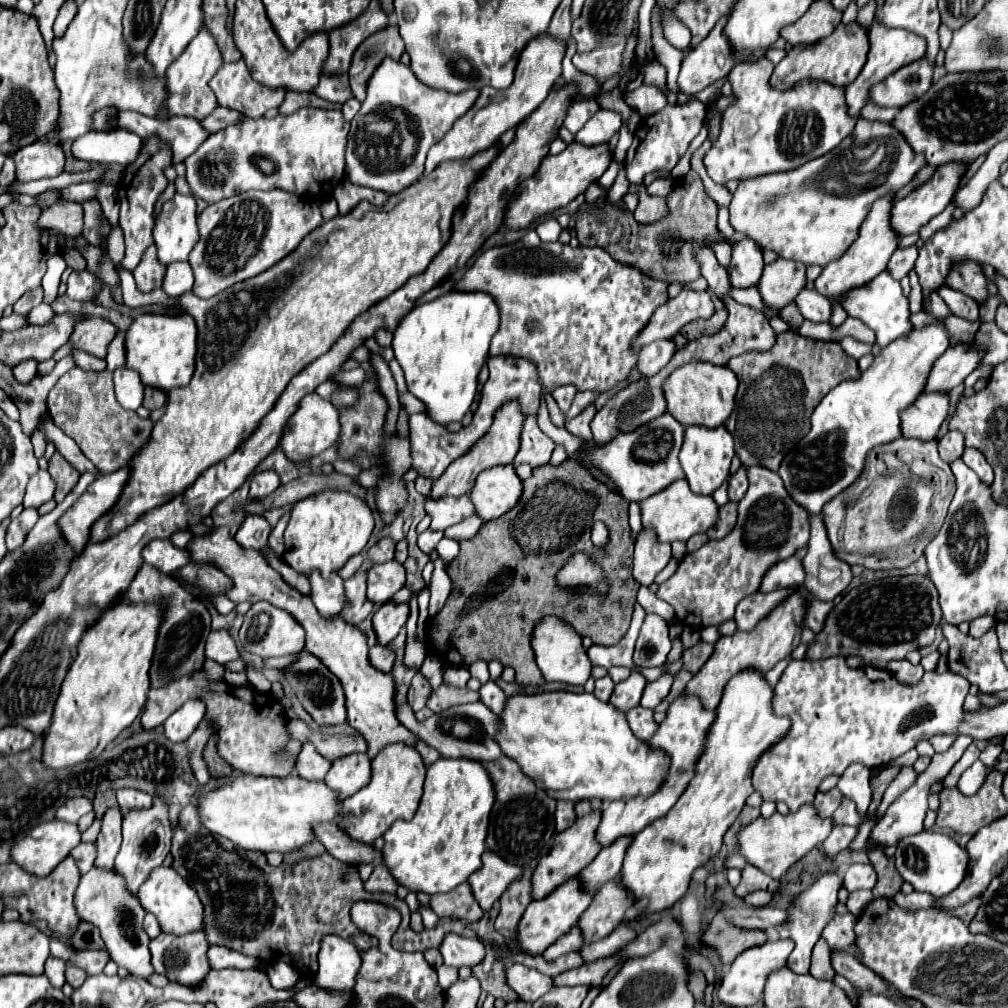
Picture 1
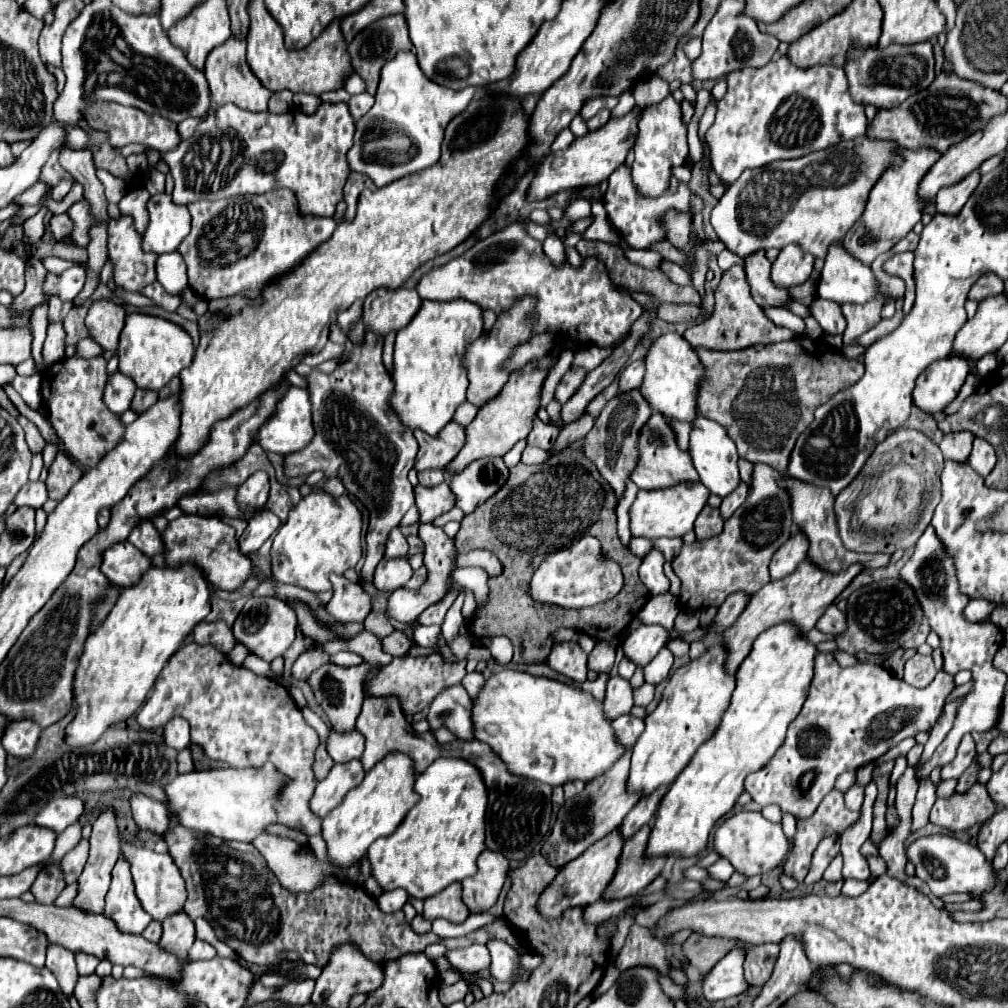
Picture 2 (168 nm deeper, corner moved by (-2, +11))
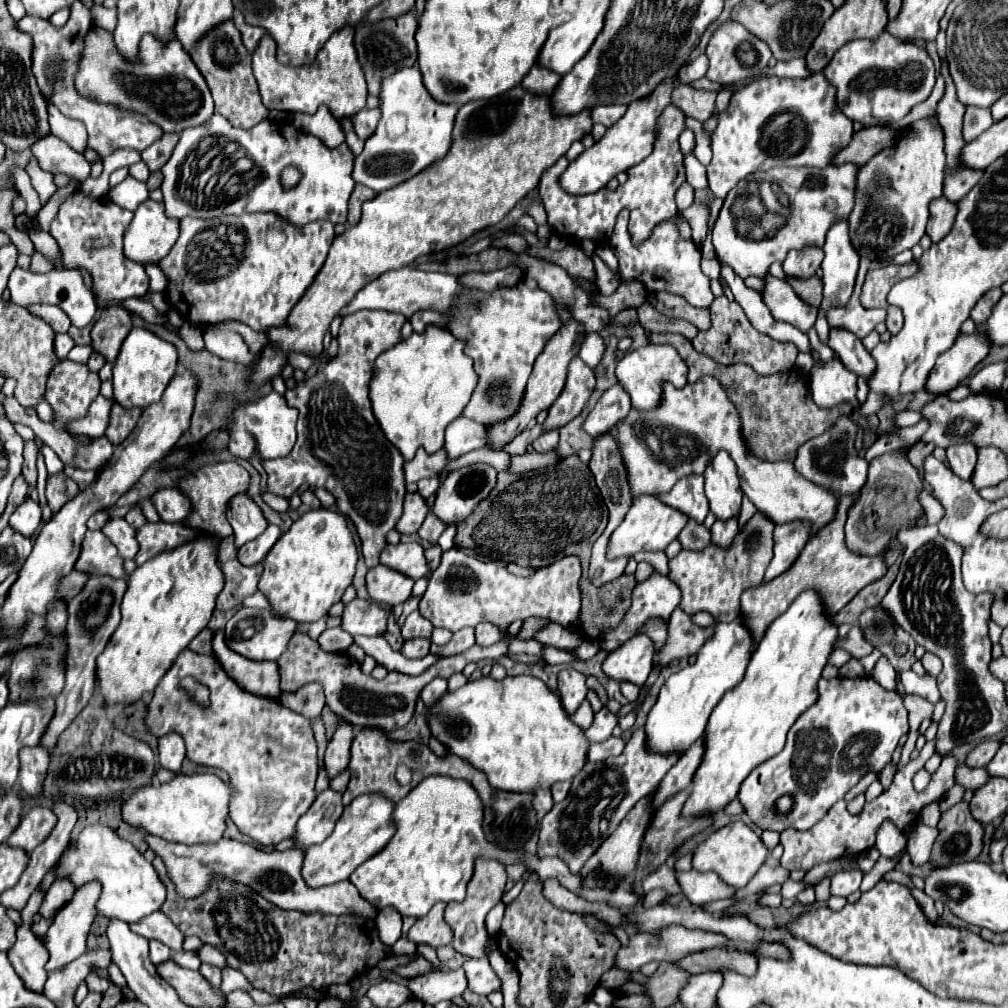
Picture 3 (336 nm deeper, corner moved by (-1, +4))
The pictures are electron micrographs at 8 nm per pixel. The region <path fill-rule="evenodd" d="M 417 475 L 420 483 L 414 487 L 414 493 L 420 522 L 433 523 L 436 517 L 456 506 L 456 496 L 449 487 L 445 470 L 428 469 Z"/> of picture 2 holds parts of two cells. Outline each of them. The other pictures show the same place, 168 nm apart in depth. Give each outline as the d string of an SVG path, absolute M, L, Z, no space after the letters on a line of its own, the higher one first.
M442 469L419 471L417 475L419 484L425 487L433 487L447 480L445 470Z
M448 480L433 487L416 485L414 493L421 523L433 523L436 517L456 506L456 496L452 493Z

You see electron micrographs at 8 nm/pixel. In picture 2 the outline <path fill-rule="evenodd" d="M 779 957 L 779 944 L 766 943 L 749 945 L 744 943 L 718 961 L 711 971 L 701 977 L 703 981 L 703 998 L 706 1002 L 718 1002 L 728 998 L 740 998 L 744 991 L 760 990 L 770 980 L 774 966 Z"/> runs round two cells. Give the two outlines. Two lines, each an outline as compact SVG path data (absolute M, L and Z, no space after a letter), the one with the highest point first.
M744 943L747 955L744 961L744 976L750 989L760 990L770 980L774 966L779 957L779 944L766 943L749 945Z
M743 945L735 947L707 975L701 977L703 998L706 1002L740 998L740 993L751 991L744 976L745 955L747 952Z

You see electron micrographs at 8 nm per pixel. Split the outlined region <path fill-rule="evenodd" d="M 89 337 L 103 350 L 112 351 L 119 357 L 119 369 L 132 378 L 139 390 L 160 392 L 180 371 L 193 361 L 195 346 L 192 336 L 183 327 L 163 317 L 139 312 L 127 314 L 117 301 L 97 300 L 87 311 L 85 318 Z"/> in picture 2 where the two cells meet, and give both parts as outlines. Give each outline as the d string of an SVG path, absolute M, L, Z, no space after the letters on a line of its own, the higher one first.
M116 300L93 302L85 318L89 337L94 339L103 350L116 353L126 316L124 307Z
M133 312L125 317L116 354L120 372L132 378L139 390L160 392L172 380L178 379L180 371L191 365L195 348L192 336L180 325L163 317Z

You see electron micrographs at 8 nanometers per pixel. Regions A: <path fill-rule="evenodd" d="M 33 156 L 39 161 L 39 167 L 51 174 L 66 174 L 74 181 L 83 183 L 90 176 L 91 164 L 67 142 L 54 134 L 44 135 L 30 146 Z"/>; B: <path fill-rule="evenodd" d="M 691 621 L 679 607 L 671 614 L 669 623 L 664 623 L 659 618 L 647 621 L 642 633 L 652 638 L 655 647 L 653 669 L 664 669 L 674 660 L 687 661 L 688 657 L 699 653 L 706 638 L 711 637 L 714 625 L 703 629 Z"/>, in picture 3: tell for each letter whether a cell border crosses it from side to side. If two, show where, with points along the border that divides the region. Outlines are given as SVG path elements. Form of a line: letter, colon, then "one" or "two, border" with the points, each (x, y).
A: one
B: two, border (668, 623), (666, 625), (664, 642), (659, 648), (655, 648)

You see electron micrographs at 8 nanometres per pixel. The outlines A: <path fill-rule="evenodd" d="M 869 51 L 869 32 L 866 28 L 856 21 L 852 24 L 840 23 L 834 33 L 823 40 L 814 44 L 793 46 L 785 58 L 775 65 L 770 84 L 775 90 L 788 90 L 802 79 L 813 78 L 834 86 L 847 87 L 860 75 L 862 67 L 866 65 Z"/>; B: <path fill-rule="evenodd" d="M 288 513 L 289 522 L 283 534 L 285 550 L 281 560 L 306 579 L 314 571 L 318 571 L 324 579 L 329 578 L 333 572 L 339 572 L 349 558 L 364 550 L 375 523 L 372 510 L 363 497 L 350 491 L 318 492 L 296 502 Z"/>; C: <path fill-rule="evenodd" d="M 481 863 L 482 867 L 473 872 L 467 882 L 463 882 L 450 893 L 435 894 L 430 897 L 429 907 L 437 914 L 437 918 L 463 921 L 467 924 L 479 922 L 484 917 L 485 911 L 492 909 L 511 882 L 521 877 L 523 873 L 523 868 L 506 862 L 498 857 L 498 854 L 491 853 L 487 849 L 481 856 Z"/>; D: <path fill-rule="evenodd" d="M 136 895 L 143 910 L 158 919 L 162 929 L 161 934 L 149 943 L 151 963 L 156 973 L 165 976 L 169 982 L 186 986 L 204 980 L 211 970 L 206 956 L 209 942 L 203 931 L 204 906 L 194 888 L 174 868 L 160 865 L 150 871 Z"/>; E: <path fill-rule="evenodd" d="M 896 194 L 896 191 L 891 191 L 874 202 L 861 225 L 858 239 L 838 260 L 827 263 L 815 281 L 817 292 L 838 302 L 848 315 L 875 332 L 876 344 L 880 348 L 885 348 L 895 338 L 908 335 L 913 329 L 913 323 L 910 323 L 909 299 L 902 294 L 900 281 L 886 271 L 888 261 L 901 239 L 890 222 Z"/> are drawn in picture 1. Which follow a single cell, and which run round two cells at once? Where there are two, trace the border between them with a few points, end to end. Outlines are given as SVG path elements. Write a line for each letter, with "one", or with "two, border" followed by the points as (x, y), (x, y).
A: one
B: one
C: two, border (467, 881), (475, 901), (484, 911)
D: two, border (202, 931), (197, 930), (182, 934), (162, 932)
E: two, border (885, 270), (883, 269), (863, 285), (854, 286), (844, 293), (838, 301)

